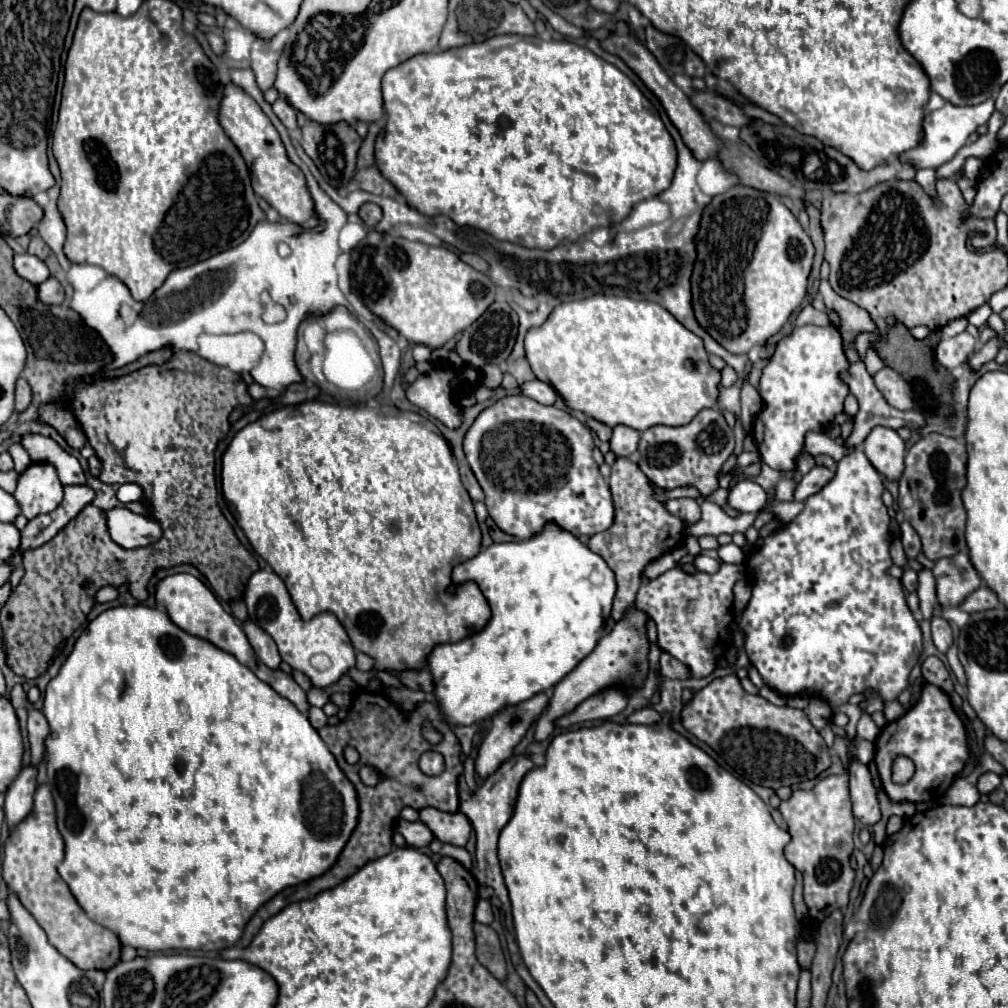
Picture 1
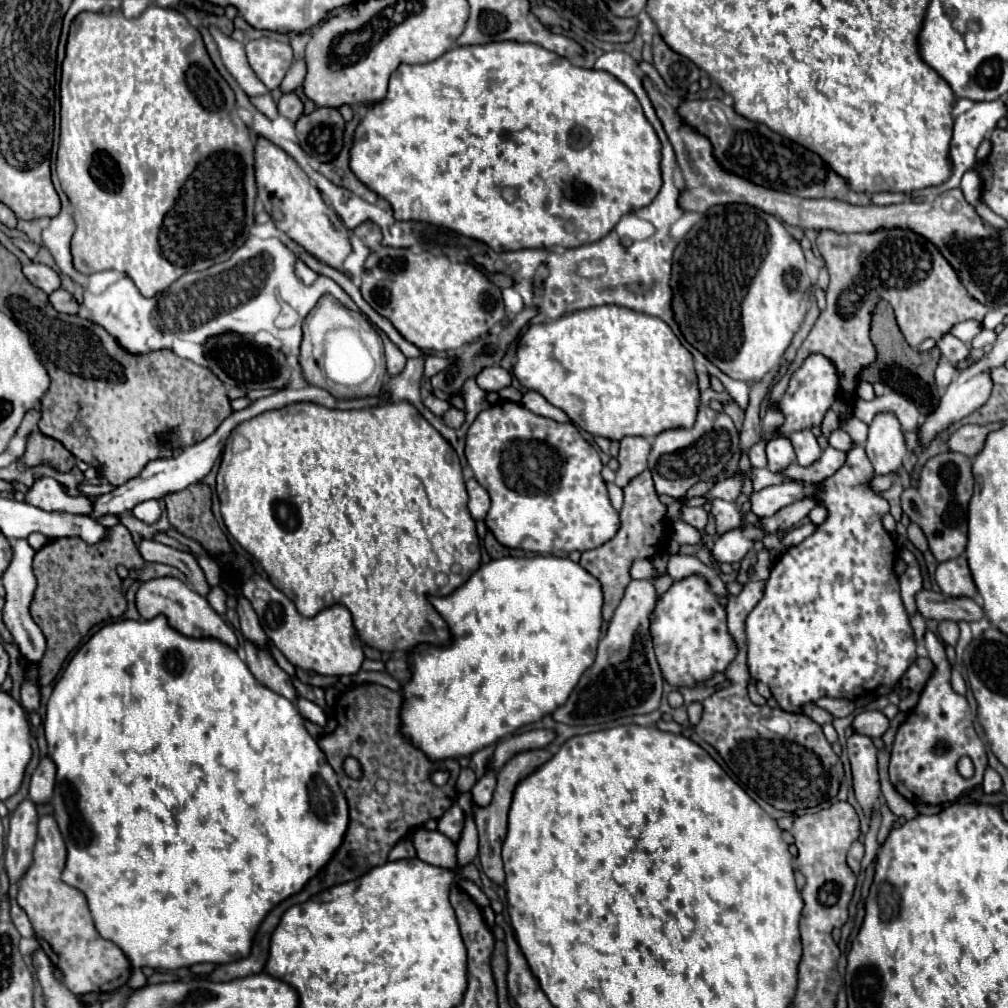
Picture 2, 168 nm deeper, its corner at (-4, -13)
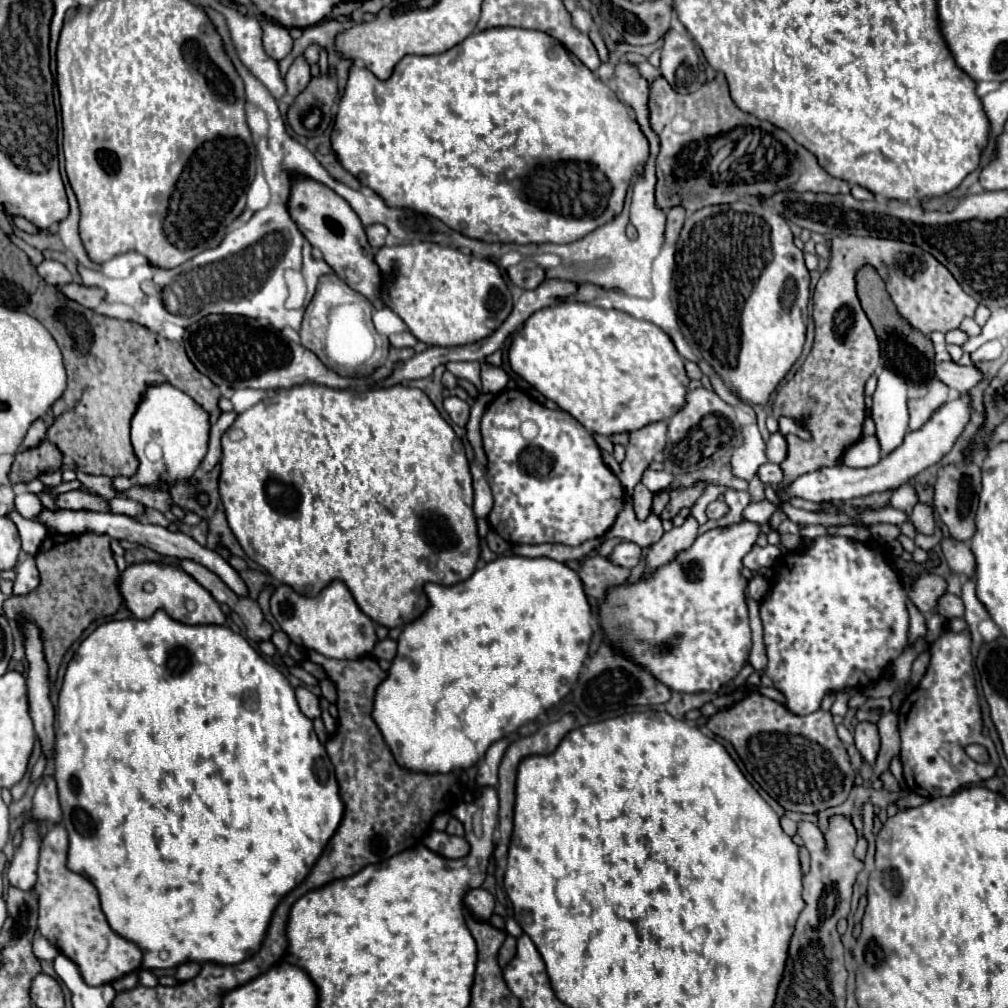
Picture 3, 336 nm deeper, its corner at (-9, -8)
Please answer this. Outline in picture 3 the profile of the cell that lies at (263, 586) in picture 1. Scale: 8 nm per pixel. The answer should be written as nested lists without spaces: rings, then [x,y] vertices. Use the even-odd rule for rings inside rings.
[[[339,580],[331,582],[315,598],[305,598],[293,588],[277,584],[271,592],[269,604],[281,630],[291,638],[291,642],[305,650],[315,650],[335,660],[357,660],[361,656],[369,656],[377,644],[375,622],[359,610],[349,588]]]

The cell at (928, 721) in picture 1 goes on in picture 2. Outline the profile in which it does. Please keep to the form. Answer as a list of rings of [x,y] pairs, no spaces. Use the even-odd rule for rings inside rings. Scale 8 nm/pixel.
[[[926,631],[924,639],[926,639],[928,657],[934,663],[934,671],[920,693],[918,705],[912,711],[908,711],[904,723],[896,731],[896,739],[894,739],[892,755],[890,755],[890,781],[896,787],[896,791],[910,803],[942,805],[942,803],[958,801],[966,791],[978,787],[988,767],[988,759],[986,759],[984,743],[978,739],[974,731],[972,713],[970,713],[966,697],[958,695],[950,685],[952,665],[948,663],[944,643],[932,631]],[[968,727],[970,727],[970,737],[968,737]],[[938,741],[948,743],[948,751],[944,755],[932,753]],[[964,755],[970,755],[976,767],[976,773],[970,781],[960,777],[960,773],[956,771],[956,763]]]

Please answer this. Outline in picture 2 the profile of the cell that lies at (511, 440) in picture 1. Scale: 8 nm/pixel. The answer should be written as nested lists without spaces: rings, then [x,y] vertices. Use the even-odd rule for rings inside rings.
[[[498,401],[490,409],[480,411],[470,425],[466,437],[466,459],[476,481],[488,491],[492,501],[486,515],[486,527],[504,547],[540,555],[582,553],[610,541],[620,527],[618,511],[612,507],[606,483],[600,475],[600,457],[572,423],[556,423],[528,411],[520,403]]]

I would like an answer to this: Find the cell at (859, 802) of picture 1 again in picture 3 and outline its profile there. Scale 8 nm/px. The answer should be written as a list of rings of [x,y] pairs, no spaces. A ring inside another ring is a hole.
[[[859,722],[855,728],[855,746],[867,764],[875,764],[881,746],[877,726],[871,722]]]

